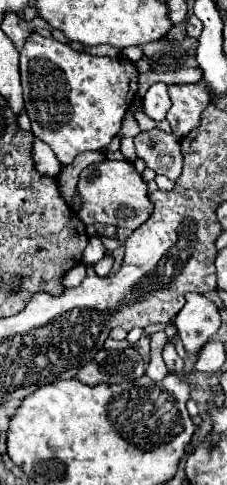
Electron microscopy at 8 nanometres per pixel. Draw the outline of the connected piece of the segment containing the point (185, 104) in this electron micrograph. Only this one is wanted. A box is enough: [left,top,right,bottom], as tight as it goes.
[166,84,210,138]

